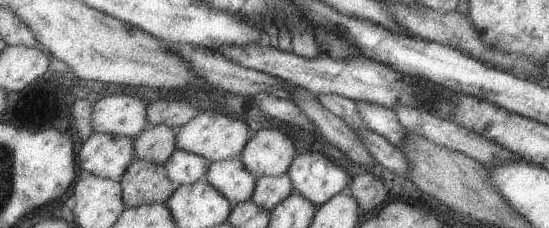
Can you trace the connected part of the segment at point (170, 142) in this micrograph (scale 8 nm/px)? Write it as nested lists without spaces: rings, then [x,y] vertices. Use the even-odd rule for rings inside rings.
[[[169,125],[143,129],[134,138],[134,158],[164,164],[176,149],[176,130]]]

